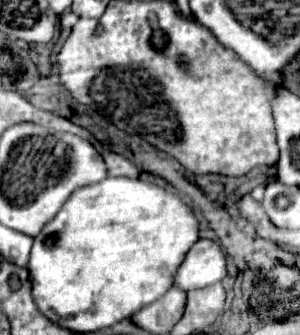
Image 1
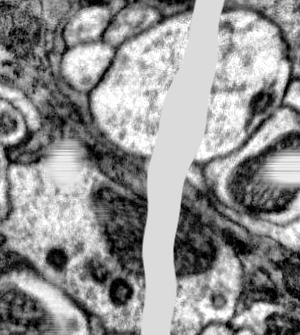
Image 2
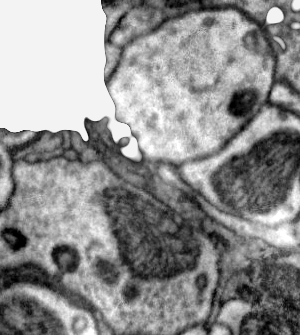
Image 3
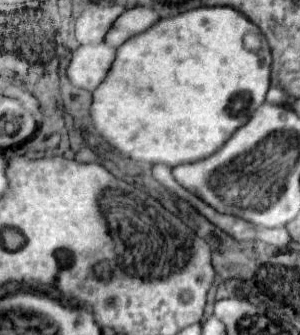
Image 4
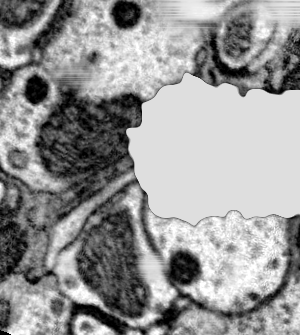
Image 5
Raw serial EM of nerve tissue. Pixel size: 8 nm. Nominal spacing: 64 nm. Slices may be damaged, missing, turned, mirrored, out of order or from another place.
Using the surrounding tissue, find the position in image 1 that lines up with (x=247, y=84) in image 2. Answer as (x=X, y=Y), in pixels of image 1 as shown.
(x=73, y=257)

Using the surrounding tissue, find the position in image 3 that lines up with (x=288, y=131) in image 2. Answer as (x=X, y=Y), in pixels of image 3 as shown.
(x=278, y=130)

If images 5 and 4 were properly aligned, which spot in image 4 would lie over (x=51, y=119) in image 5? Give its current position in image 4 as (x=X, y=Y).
(x=134, y=276)

